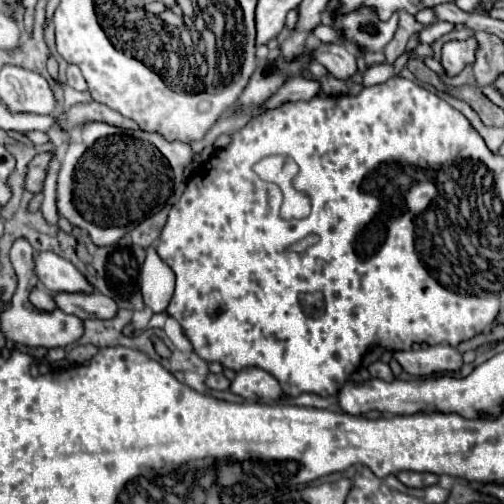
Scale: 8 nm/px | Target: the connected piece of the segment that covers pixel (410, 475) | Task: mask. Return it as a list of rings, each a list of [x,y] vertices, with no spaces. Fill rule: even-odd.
[[[401,471],[397,475],[397,479],[407,485],[407,487],[427,487],[427,485],[435,485],[439,481],[439,475],[435,473],[413,473],[413,471]]]

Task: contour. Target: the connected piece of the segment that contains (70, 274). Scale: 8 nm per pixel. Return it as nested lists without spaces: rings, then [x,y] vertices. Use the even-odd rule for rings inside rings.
[[[41,251],[35,255],[35,275],[37,279],[51,291],[67,291],[67,293],[75,293],[75,291],[93,291],[93,287],[89,285],[89,281],[77,271],[77,267],[59,257],[53,251]]]

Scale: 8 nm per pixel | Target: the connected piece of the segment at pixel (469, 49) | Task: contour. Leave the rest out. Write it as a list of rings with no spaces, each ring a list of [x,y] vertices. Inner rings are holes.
[[[469,37],[465,41],[447,41],[441,49],[441,63],[447,71],[447,75],[457,75],[461,73],[467,65],[475,63],[475,55],[477,55],[477,39]]]

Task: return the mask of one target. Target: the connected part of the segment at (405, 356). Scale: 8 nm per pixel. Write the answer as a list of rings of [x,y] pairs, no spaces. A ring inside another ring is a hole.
[[[433,345],[417,351],[395,351],[397,363],[413,377],[427,377],[431,373],[459,371],[463,361],[461,353],[451,345]]]

